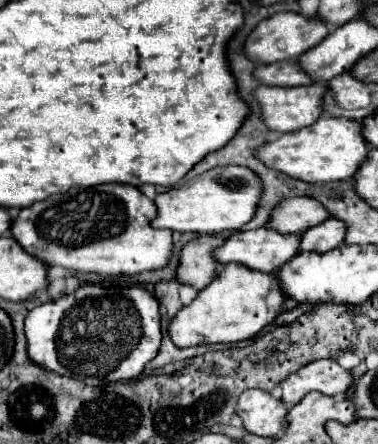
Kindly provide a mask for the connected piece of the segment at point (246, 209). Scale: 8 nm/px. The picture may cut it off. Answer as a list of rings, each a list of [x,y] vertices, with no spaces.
[[[217,166],[179,188],[171,188],[155,198],[159,216],[151,222],[155,228],[169,228],[179,232],[221,234],[225,230],[239,230],[247,224],[259,206],[263,194],[261,178],[245,166]]]

